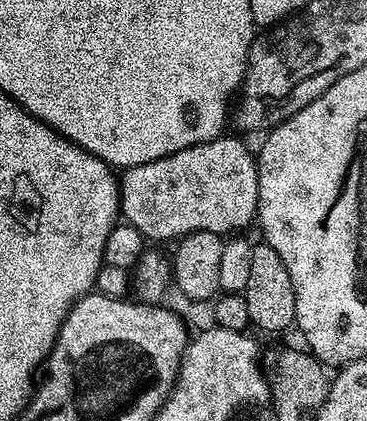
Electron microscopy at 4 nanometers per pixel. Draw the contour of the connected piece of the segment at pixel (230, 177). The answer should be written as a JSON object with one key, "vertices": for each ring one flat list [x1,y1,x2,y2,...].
{"vertices":[[229,135,215,137,212,141,205,141,199,145,193,145,184,151,176,151,172,155,168,155,164,159,156,159,152,163,131,164,127,169,130,170,124,175,121,174,120,184,118,186,118,208,120,210,120,217,125,224,136,227,136,231,140,231,147,242,170,241,169,243,174,243,186,237,189,233,195,233,196,231,212,231,219,235,238,235,246,231,242,229,246,229,249,225,253,226,255,224,258,216,258,162,252,149,250,153,249,147,238,137,229,137]]}

